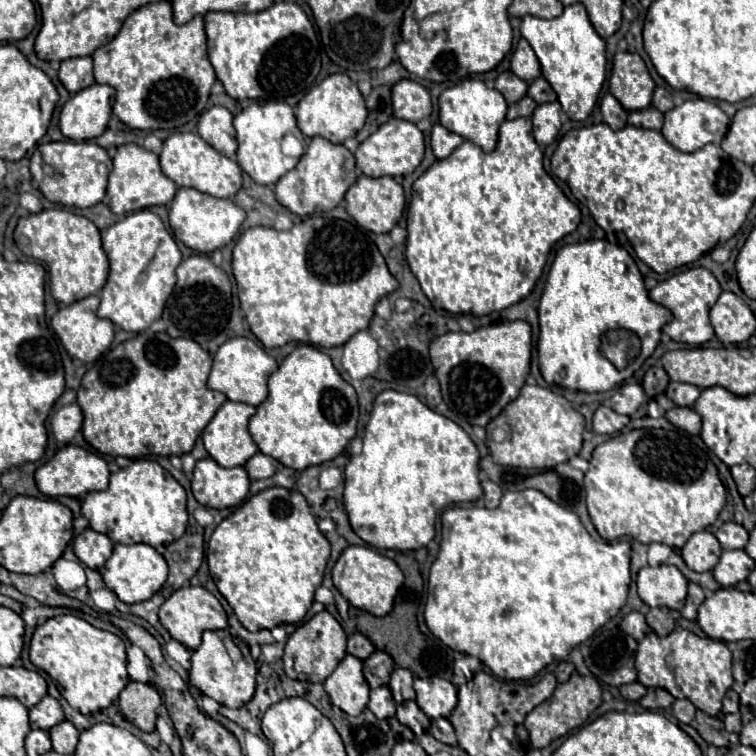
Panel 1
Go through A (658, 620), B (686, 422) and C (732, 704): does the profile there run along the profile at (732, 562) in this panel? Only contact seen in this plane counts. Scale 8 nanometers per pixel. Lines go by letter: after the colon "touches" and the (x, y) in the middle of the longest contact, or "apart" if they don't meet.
A: apart
B: apart
C: apart

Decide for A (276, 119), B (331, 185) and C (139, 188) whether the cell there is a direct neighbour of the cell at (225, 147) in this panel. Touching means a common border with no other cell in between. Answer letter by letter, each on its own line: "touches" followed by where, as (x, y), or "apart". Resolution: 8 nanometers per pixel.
A: touches (235, 136)
B: apart
C: apart

